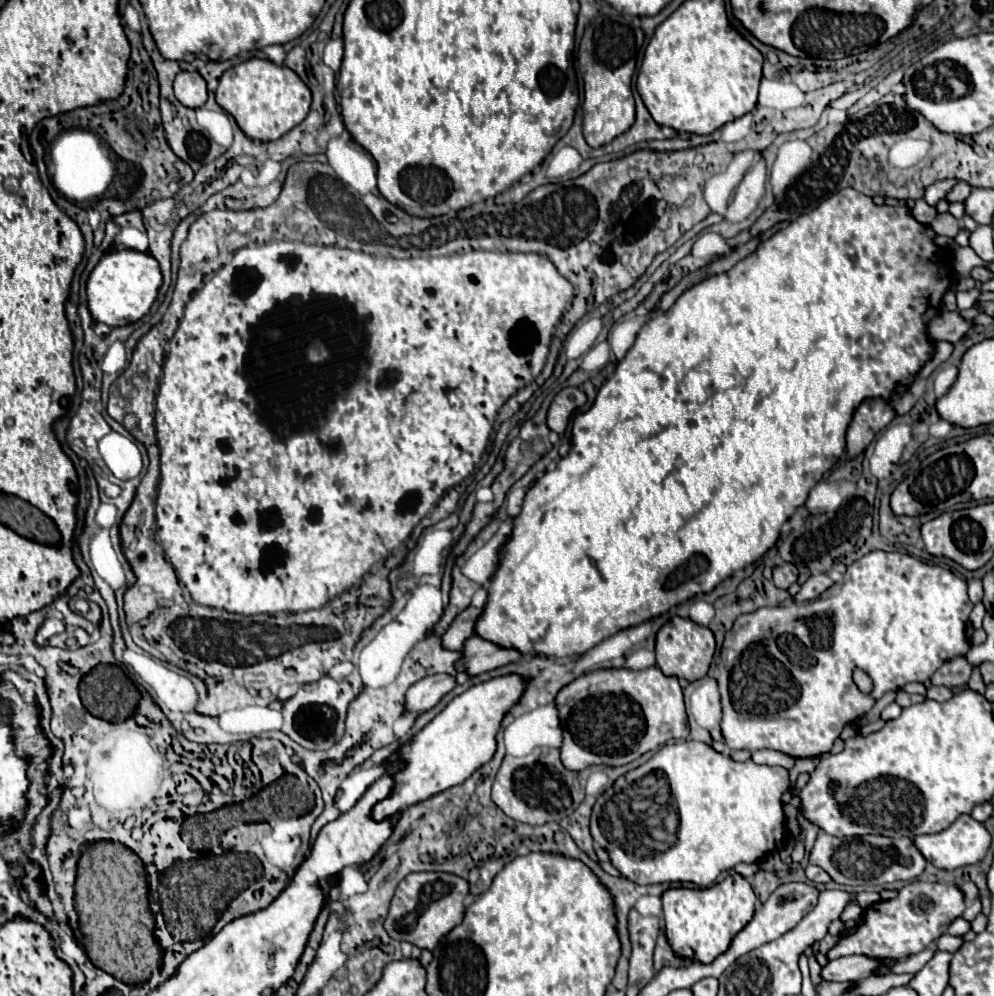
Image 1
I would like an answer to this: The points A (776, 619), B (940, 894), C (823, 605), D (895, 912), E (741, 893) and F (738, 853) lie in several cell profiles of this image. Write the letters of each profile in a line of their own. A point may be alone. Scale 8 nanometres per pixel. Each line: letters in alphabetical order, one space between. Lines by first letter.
A C
B D
E
F

